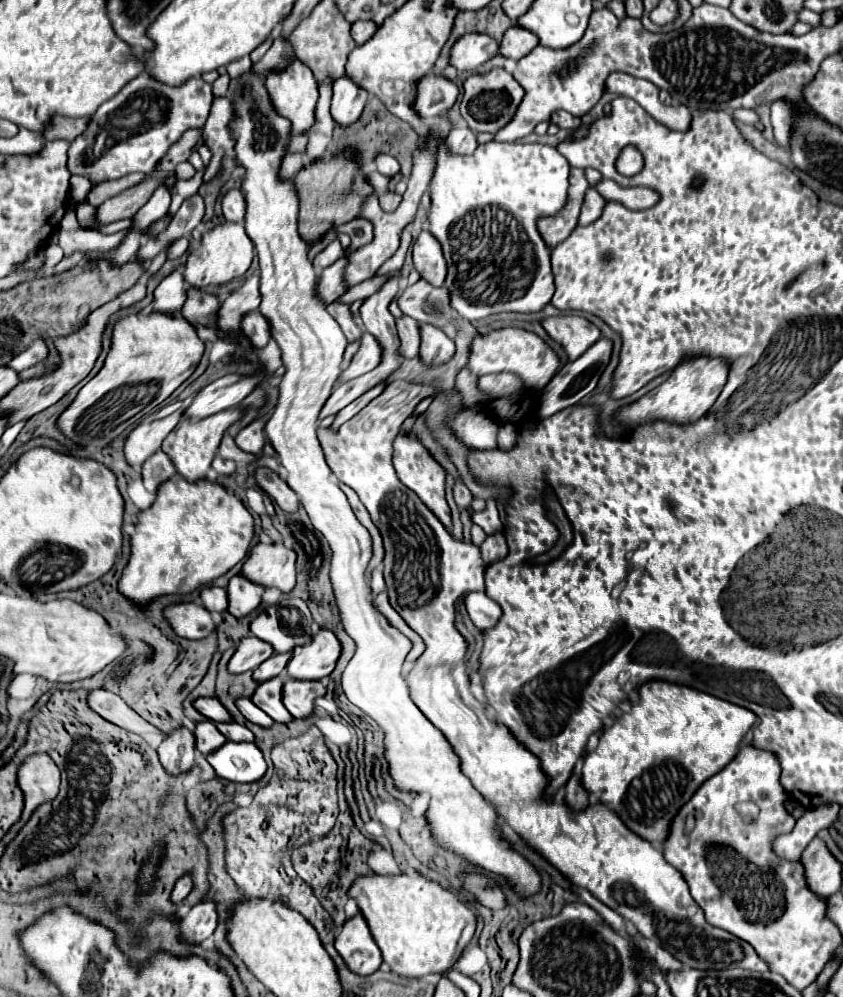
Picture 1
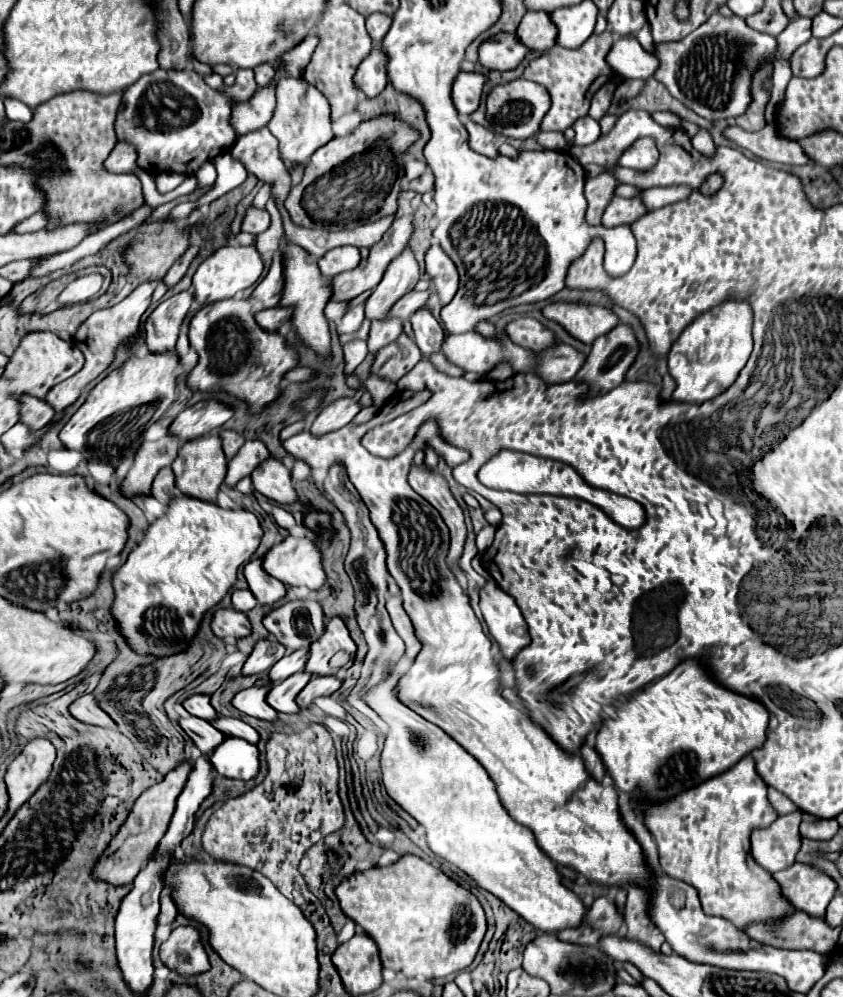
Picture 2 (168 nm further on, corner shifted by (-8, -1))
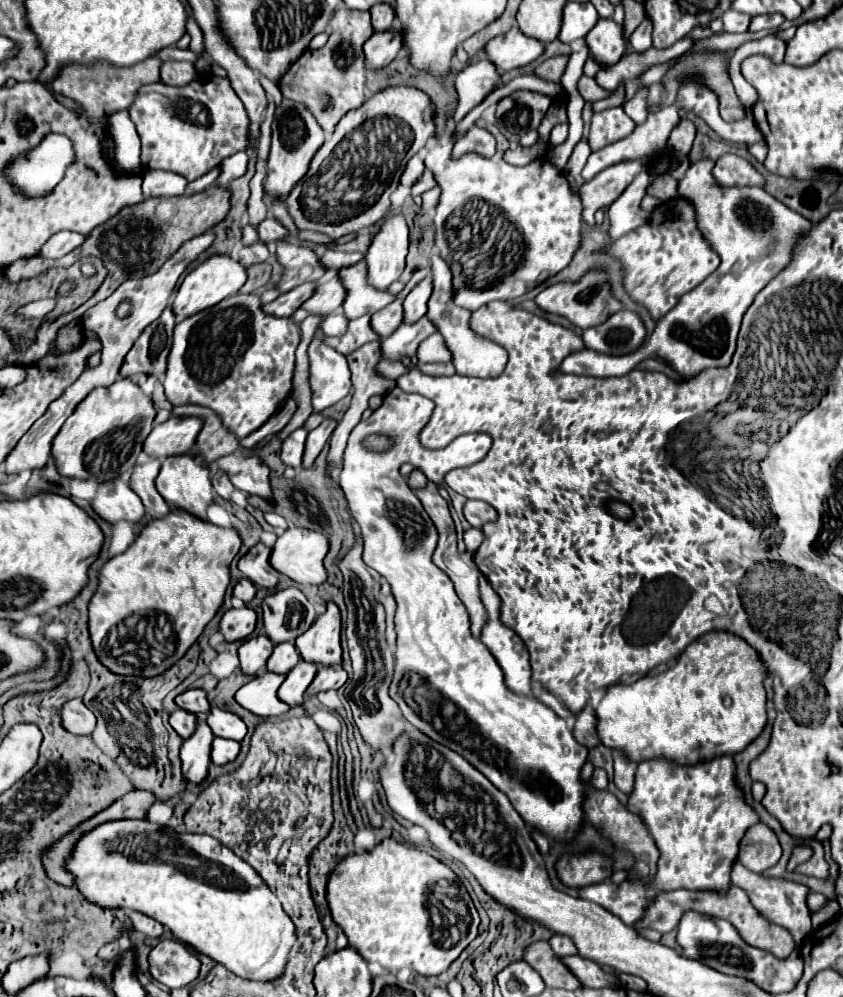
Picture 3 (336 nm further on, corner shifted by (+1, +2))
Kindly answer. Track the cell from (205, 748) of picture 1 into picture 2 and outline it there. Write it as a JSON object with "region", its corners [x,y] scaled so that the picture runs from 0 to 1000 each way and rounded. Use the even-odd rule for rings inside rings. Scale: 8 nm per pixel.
{"region":[[[223,718],[223,720],[214,720],[211,726],[228,740],[228,744],[240,752],[240,756],[249,756],[266,742],[263,734],[259,734],[247,722]]]}

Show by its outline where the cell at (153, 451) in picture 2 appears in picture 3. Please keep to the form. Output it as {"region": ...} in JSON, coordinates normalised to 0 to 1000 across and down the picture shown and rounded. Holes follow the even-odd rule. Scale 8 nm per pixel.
{"region":[[[146,478],[117,486],[115,498],[110,501],[110,511],[117,519],[132,525],[139,525],[144,521],[163,525],[172,517],[165,496],[153,488],[153,482],[148,482]]]}

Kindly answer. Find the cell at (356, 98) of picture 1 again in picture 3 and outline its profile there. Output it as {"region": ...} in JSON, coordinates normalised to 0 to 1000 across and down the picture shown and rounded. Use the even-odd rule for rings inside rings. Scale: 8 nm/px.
{"region":[[[461,29],[454,33],[442,33],[433,45],[433,67],[438,69],[454,69],[459,67],[478,47],[478,37],[473,37],[473,29]]]}

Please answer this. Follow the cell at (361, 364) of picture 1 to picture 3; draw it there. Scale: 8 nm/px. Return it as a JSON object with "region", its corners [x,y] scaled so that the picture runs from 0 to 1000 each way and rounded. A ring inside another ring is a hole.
{"region":[[[476,300],[466,302],[464,306],[459,306],[457,310],[452,310],[450,314],[440,316],[440,328],[442,332],[454,340],[461,338],[476,324],[478,324],[478,308],[476,308]]]}

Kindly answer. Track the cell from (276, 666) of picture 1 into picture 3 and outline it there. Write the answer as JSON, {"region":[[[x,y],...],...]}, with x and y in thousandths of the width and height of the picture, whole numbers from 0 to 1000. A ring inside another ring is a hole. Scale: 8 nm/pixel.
{"region":[[[331,645],[326,647],[319,663],[317,663],[317,671],[321,675],[331,675],[331,677],[340,677],[352,665],[355,665],[355,655],[352,649],[348,645]]]}

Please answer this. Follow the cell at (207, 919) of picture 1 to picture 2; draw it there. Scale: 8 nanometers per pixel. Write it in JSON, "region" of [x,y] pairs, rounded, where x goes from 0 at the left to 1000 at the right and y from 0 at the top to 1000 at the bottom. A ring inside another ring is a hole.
{"region":[[[214,929],[204,933],[202,941],[190,949],[190,963],[216,981],[225,981],[249,973],[247,959],[230,929]]]}

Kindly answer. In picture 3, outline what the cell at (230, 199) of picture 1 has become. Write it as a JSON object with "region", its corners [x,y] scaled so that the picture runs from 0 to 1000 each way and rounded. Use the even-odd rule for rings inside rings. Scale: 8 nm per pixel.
{"region":[[[324,218],[310,222],[305,226],[305,234],[307,234],[307,242],[312,244],[326,244],[326,242],[333,242],[338,236],[340,236],[340,230],[336,230],[336,226],[331,226],[331,222],[326,222]]]}

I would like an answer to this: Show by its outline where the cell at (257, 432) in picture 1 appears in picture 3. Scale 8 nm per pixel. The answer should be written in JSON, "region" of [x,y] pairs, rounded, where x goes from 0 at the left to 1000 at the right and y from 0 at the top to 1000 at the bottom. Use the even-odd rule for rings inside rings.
{"region":[[[257,470],[257,472],[250,476],[250,484],[253,484],[253,490],[255,490],[265,501],[272,501],[274,492],[279,490],[276,484],[274,484],[274,480],[272,480],[272,476],[269,476],[267,472],[262,472],[262,470]]]}

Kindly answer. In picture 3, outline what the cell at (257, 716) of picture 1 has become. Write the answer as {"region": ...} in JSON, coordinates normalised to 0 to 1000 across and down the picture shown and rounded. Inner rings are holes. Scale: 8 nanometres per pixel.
{"region":[[[326,675],[302,679],[279,695],[279,703],[300,717],[331,719],[338,713],[343,713],[343,707],[336,707],[336,703],[326,699],[326,693],[331,691],[331,685],[336,681],[338,681],[336,677]]]}

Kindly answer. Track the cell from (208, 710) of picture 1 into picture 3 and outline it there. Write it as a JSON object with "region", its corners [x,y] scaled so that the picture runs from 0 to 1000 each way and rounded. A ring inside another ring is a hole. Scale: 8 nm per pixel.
{"region":[[[222,691],[219,695],[215,695],[215,697],[208,699],[208,705],[215,711],[219,711],[219,713],[234,717],[234,719],[246,717],[248,711],[250,711],[248,701],[246,701],[246,695],[241,691]]]}

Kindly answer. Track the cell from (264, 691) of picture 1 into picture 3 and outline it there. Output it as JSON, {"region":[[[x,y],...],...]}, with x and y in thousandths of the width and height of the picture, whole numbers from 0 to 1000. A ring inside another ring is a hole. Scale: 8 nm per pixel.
{"region":[[[357,661],[357,663],[350,667],[350,671],[345,671],[345,673],[340,675],[338,683],[333,685],[333,689],[331,689],[331,693],[329,693],[329,699],[331,699],[336,705],[345,707],[345,709],[357,707],[357,705],[359,705],[359,695],[362,695],[362,691],[367,689],[367,685],[371,683],[374,673],[376,673],[376,667],[369,667],[369,665],[364,665],[364,663]]]}

